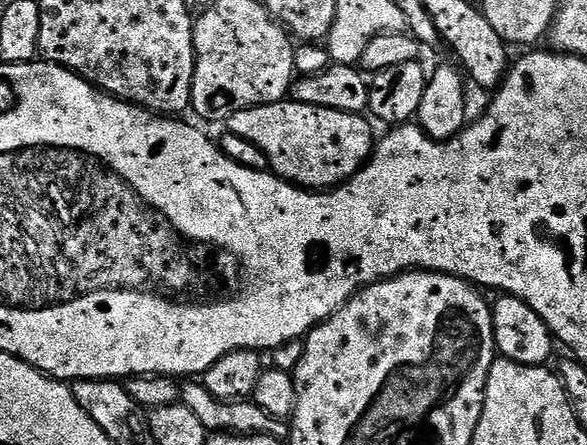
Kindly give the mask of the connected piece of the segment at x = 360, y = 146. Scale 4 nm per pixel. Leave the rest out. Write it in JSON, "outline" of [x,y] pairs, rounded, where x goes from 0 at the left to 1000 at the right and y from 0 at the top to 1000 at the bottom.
{"outline":[[[487,222],[394,258],[387,290],[434,321],[451,351],[457,378],[477,404],[521,429],[560,429],[586,416],[629,360],[639,333],[639,306],[622,267],[613,254],[586,254]]]}

